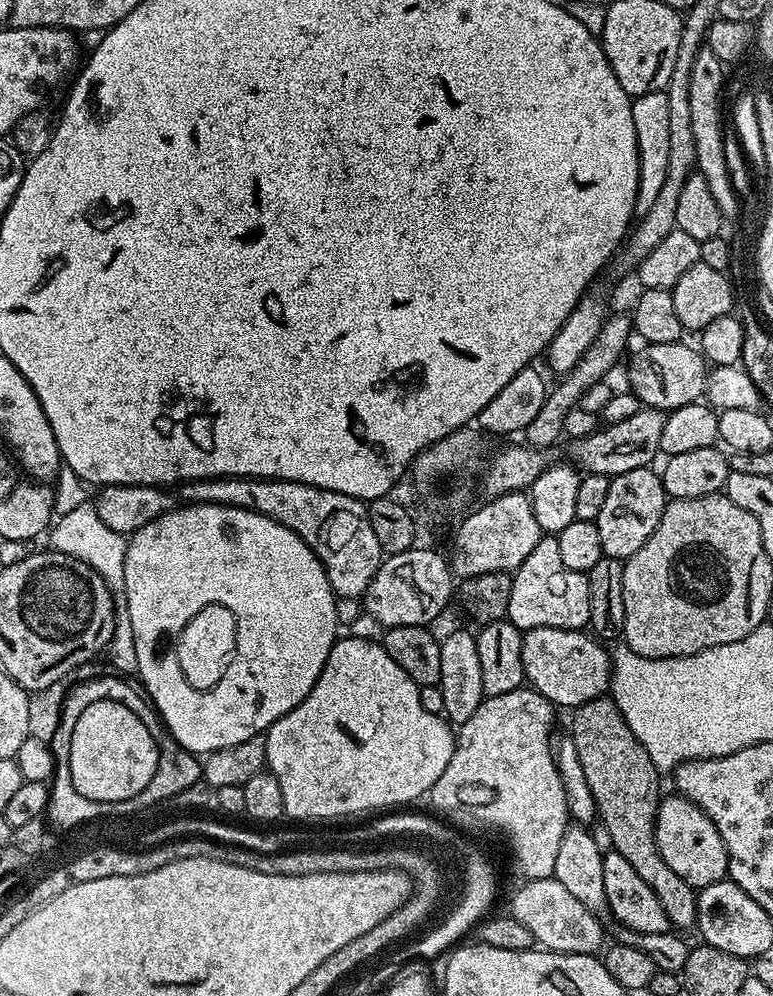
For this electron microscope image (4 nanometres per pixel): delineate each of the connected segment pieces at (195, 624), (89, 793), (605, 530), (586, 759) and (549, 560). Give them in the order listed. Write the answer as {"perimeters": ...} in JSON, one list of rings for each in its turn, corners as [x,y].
{"perimeters":[[[[212,600],[190,617],[190,622],[182,626],[180,632],[170,634],[168,639],[172,657],[176,659],[176,668],[180,670],[180,680],[190,684],[192,692],[199,688],[202,694],[216,692],[218,682],[222,682],[222,674],[227,674],[228,667],[236,664],[236,656],[240,656],[240,632],[238,622],[230,614],[228,604],[220,604],[220,600]]],[[[96,704],[96,708],[86,706],[86,710],[82,710],[78,722],[74,722],[74,738],[70,738],[70,775],[74,788],[83,798],[92,799],[97,806],[135,801],[140,788],[148,784],[152,768],[156,768],[156,748],[152,748],[148,732],[144,732],[140,720],[136,720],[132,712],[124,712],[120,704]]],[[[651,467],[638,470],[626,470],[626,474],[618,474],[610,479],[610,490],[606,490],[606,502],[596,519],[598,534],[602,537],[604,555],[612,559],[625,561],[633,556],[654,534],[654,526],[664,513],[666,493],[664,482],[659,471],[652,472]]],[[[607,695],[586,702],[581,708],[575,709],[571,716],[570,735],[596,803],[599,823],[604,824],[610,832],[612,851],[622,854],[622,858],[626,858],[626,862],[630,862],[638,873],[638,878],[642,878],[642,882],[654,890],[673,929],[691,929],[696,922],[697,889],[678,878],[678,874],[666,866],[656,841],[656,811],[660,809],[662,799],[662,773],[656,769],[654,762],[650,762],[646,746],[634,738],[618,706]]],[[[541,535],[538,546],[530,550],[526,562],[511,573],[510,602],[507,620],[521,633],[535,628],[557,628],[567,632],[584,630],[590,624],[590,586],[585,573],[570,570],[562,562],[562,554],[556,536]]]]}

